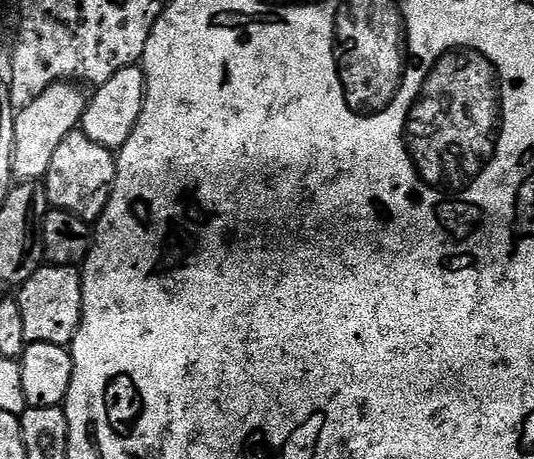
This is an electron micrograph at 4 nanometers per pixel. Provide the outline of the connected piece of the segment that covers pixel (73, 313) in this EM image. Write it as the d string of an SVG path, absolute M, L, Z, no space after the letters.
M67 264L41 266L25 284L19 285L18 299L22 310L22 323L29 344L71 345L76 337L82 314L81 273Z

